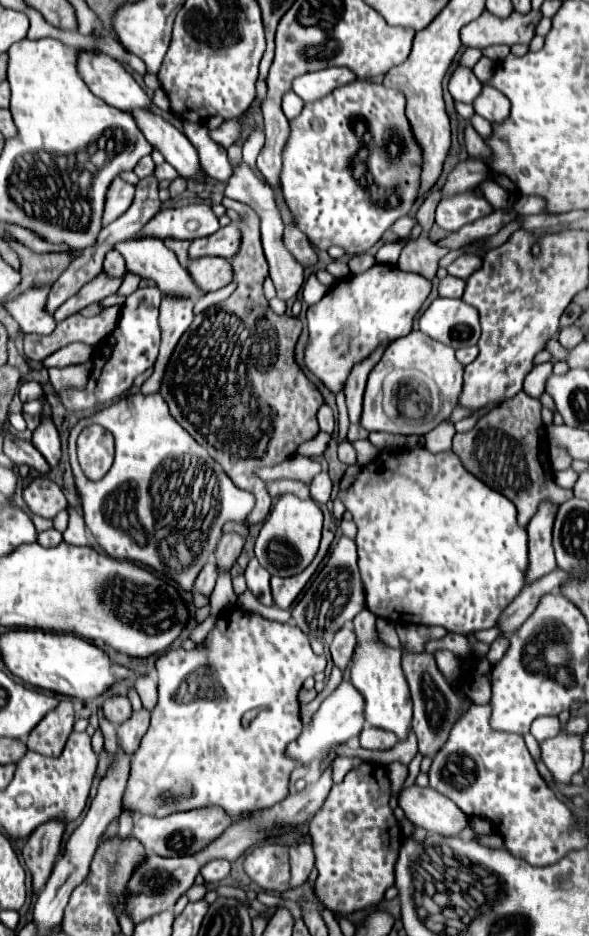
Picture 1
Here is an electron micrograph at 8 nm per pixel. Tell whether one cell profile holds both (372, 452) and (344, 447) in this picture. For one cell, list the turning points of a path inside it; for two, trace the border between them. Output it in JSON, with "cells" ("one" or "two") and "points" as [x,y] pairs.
{"cells":"two","points":[[353,443],[353,446],[355,447],[357,453],[357,463]]}

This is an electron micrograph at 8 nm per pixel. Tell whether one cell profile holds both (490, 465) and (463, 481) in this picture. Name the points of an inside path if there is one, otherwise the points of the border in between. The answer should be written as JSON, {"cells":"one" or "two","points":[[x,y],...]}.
{"cells":"two","points":[[452,450],[459,457],[461,464],[467,472],[480,479],[489,488],[500,492],[515,504],[519,524],[526,527]]}

